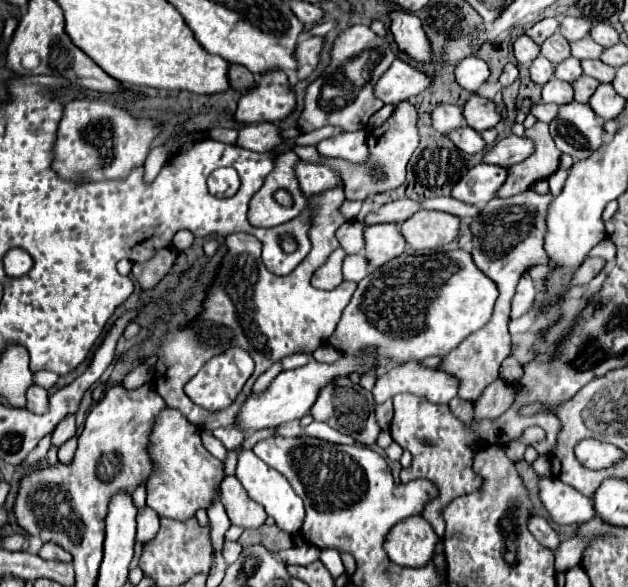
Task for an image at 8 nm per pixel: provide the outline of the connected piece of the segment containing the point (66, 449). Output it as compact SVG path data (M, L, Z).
M74 435L72 439L68 439L68 441L60 447L60 451L58 451L58 459L60 459L62 463L70 463L70 461L72 461L74 451L76 451L76 441L78 441L78 435Z

